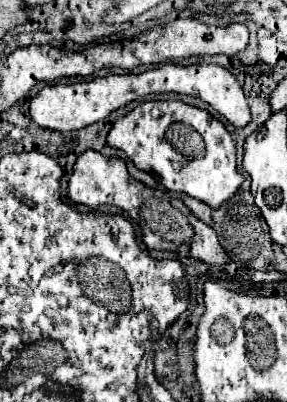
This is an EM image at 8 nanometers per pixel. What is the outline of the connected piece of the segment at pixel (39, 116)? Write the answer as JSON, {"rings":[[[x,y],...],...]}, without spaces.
{"rings":[[[166,63],[162,67],[138,73],[138,75],[108,75],[98,77],[86,83],[74,83],[74,85],[46,85],[38,91],[38,95],[30,101],[30,117],[46,129],[52,131],[76,131],[82,127],[88,127],[104,117],[108,117],[114,109],[136,101],[150,93],[182,93],[192,95],[214,107],[222,117],[226,117],[234,127],[244,127],[250,121],[250,107],[246,103],[246,97],[242,93],[240,83],[236,77],[226,71],[220,65],[174,65]]]}

